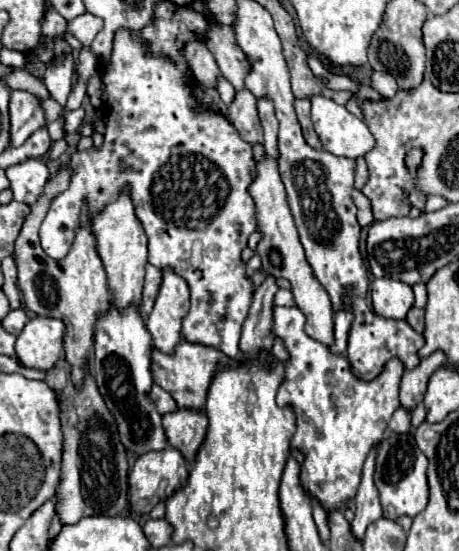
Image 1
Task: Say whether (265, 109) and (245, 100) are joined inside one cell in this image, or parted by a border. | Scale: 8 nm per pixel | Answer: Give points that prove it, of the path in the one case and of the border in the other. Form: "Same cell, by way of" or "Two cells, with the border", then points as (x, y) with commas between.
Two cells, with the border (258, 100), (258, 116), (260, 117), (260, 122), (263, 128), (264, 135), (263, 145)

